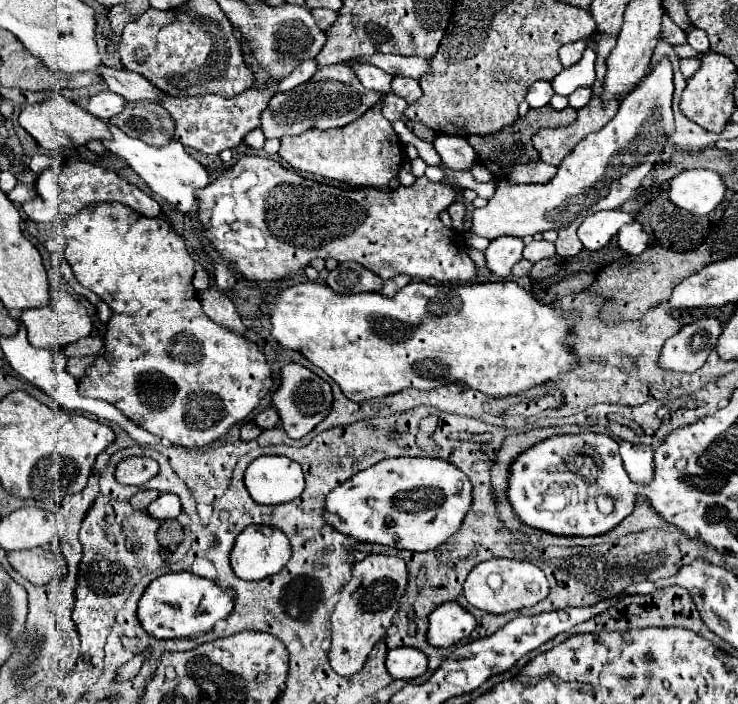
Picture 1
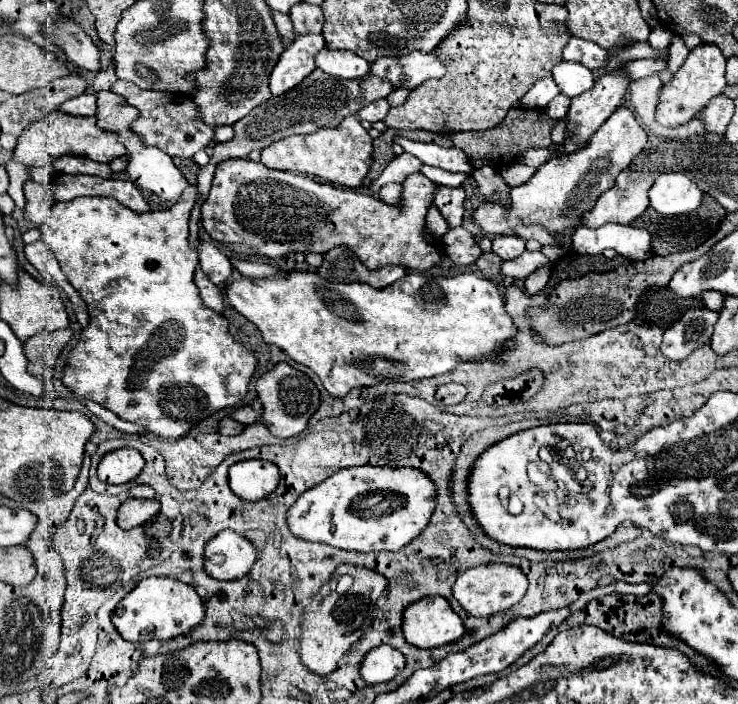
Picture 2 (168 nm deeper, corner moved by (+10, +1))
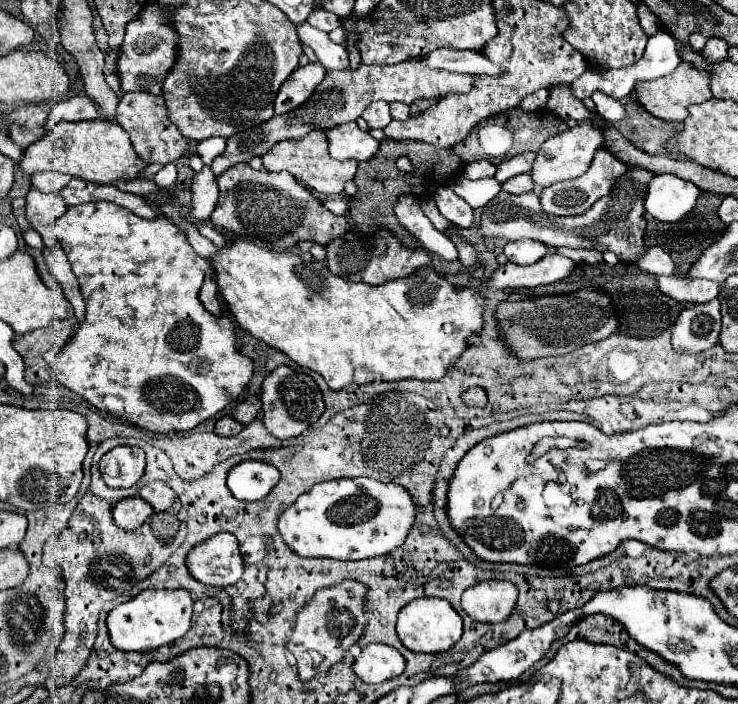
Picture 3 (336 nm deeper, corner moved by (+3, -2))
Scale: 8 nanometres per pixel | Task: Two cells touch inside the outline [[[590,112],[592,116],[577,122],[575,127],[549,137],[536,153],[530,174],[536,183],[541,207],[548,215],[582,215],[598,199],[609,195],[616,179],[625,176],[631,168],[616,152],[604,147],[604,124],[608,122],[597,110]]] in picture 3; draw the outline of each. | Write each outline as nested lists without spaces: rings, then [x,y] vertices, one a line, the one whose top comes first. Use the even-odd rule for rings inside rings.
[[[597,110],[590,112],[591,117],[577,122],[575,127],[568,128],[561,134],[549,137],[539,148],[530,172],[537,189],[552,185],[557,181],[577,178],[582,173],[586,173],[586,169],[594,159],[595,152],[604,146],[604,124],[608,124]]]
[[[601,146],[601,149],[595,152],[594,159],[591,161],[591,165],[589,165],[588,169],[586,169],[586,173],[582,173],[577,178],[557,181],[552,185],[538,189],[537,194],[538,199],[540,199],[541,207],[548,215],[582,215],[588,211],[598,199],[609,195],[616,179],[625,176],[625,173],[628,173],[630,168],[631,166],[628,162],[623,162],[616,152]]]

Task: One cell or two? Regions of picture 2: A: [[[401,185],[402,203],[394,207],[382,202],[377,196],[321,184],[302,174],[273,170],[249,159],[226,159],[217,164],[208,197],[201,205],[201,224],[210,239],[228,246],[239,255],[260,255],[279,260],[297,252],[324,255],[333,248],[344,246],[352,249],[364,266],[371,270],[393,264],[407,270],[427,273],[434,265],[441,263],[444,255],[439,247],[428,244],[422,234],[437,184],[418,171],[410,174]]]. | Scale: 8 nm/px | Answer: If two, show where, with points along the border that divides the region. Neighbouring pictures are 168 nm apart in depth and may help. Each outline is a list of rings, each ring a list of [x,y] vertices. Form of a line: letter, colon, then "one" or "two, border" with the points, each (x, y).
A: one

